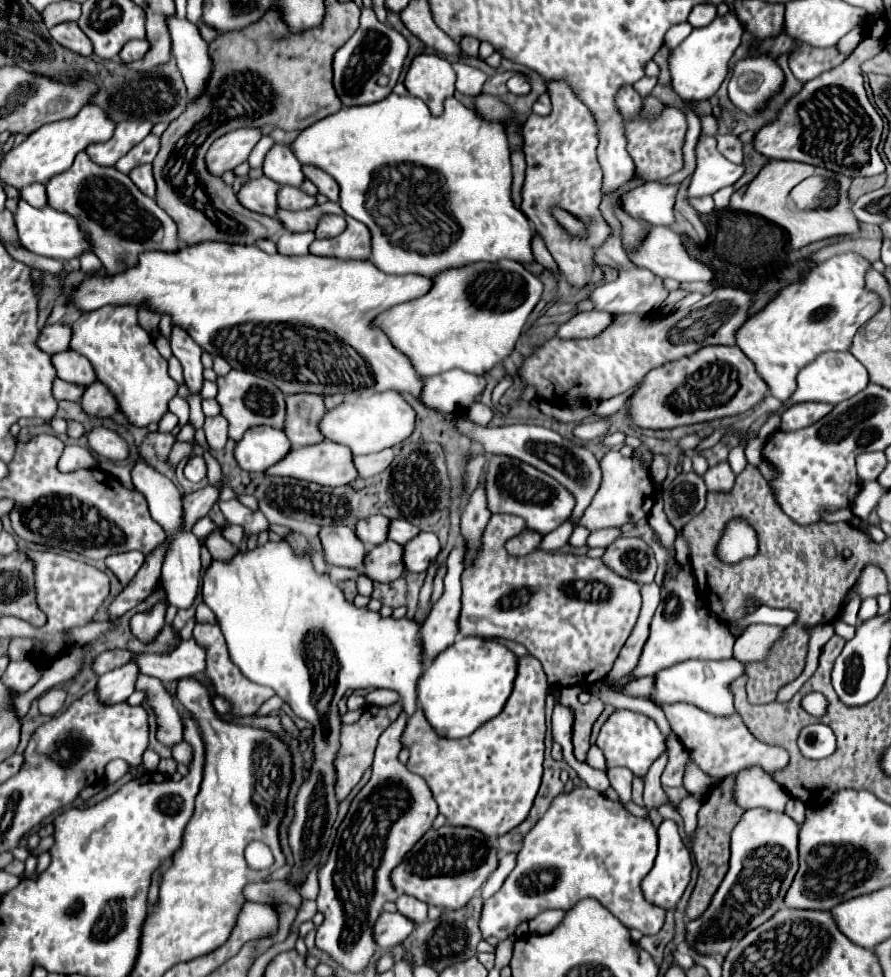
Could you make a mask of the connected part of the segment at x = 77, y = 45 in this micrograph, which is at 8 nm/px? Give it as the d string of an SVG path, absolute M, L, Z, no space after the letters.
M62 22L54 28L50 28L50 36L64 48L82 54L82 56L90 56L92 54L92 44L90 40L84 36L84 32L78 28L76 22Z

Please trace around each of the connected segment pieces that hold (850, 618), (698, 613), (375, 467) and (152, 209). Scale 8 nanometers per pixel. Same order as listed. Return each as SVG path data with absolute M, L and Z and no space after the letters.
M854 596L852 602L842 610L840 618L842 618L844 622L856 626L856 624L858 624L858 616L856 616L856 614L858 614L858 610L860 610L860 604L862 604L862 598L860 598L860 596Z
M676 564L674 574L666 574L662 582L662 600L660 606L652 618L650 624L650 638L644 644L644 652L640 656L638 668L618 682L612 682L610 686L618 692L622 692L622 686L636 676L654 676L658 670L668 668L672 664L700 658L700 660L724 660L732 656L734 646L734 634L728 630L728 626L718 620L710 610L706 610L704 600L696 592L694 574L690 564Z
M390 448L390 450L384 450L384 452L378 452L378 454L368 454L368 456L356 456L354 462L358 464L358 472L362 474L362 478L368 478L368 476L374 476L378 472L382 472L384 468L388 468L392 464L392 460L396 458L400 448Z
M80 152L74 164L48 182L48 204L72 214L92 236L92 252L102 260L108 276L138 264L142 252L178 252L178 228L174 220L158 208L156 200L138 192L136 184L116 168L94 164Z

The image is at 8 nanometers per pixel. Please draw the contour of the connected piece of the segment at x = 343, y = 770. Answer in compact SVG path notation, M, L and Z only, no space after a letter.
M396 702L388 708L376 708L376 706L366 706L362 718L352 724L352 726L342 726L340 732L340 748L338 748L338 756L334 758L334 768L336 768L336 796L338 802L342 802L350 790L360 782L362 774L372 766L374 760L374 750L376 750L376 742L380 738L380 734L398 718L402 710L402 704Z

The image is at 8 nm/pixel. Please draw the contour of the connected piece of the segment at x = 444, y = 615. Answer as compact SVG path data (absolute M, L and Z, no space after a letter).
M462 540L446 560L448 574L444 578L444 594L434 604L428 620L420 628L422 636L422 660L432 662L442 650L446 650L458 634L458 612L460 612L460 574L468 558L468 546Z

